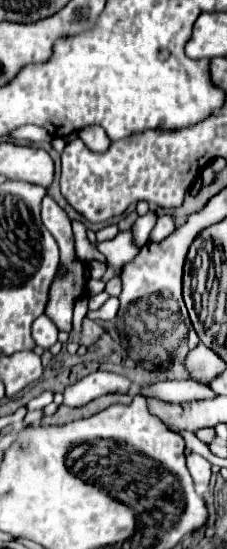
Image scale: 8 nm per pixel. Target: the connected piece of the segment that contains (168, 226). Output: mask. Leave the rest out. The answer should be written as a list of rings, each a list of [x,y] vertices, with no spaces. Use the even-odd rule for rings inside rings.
[[[162,214],[154,226],[154,230],[150,232],[150,240],[158,242],[164,240],[164,234],[170,234],[176,226],[176,216],[174,214]]]

